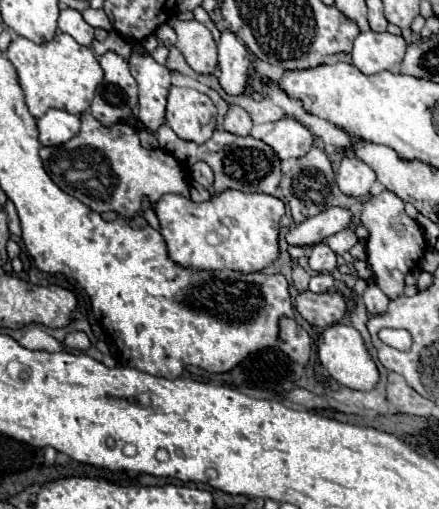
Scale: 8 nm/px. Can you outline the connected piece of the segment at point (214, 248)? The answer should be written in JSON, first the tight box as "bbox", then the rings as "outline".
{"bbox":[154,190,286,274],"outline":[[[224,190],[222,194],[210,194],[206,202],[192,202],[190,198],[182,198],[180,194],[164,194],[154,212],[160,220],[160,234],[168,246],[170,258],[182,266],[192,270],[238,270],[244,274],[260,272],[268,268],[272,262],[278,260],[278,232],[280,232],[280,218],[284,216],[286,208],[284,202],[268,196],[268,194],[242,194],[240,190]]]}

